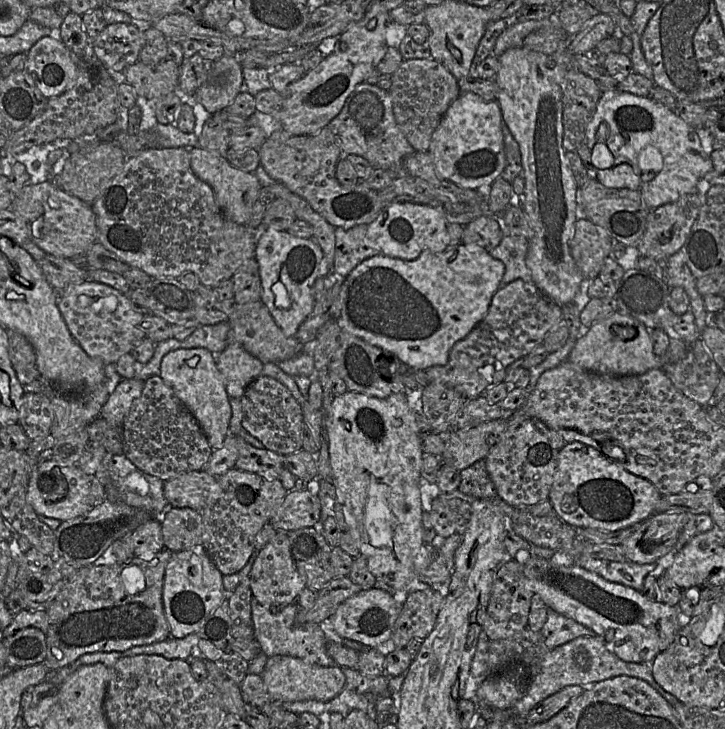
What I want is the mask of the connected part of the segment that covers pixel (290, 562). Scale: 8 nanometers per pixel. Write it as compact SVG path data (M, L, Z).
M277 531L260 550L248 574L248 581L253 598L268 609L273 604L286 606L296 602L306 585L292 557L288 531Z

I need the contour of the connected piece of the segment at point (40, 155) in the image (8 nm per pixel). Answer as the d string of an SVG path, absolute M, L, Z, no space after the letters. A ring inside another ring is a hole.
M61 139L51 143L33 146L25 152L14 156L15 161L23 163L30 175L29 184L39 184L49 180L48 156L58 148L68 148L79 139Z

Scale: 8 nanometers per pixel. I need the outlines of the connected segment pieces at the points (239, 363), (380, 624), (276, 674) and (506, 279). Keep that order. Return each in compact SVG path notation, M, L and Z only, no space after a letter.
M229 344L225 350L216 355L216 364L222 374L229 398L241 398L248 386L262 374L264 363L238 344Z
M371 588L359 592L340 604L327 624L344 639L359 642L370 648L377 648L391 639L394 623L401 609L401 605L390 594Z
M285 655L268 657L261 677L273 703L304 700L326 702L336 697L345 688L345 676L341 667L322 667Z
M505 234L500 243L489 251L493 258L502 261L505 265L502 285L518 279L532 282L532 274L526 264L528 247L527 238Z

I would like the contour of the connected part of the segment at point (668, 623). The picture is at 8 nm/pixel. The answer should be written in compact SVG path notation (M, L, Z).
M533 556L523 571L545 605L602 637L606 648L626 662L651 663L674 641L679 631L679 609L647 598L631 587L610 582L575 563L552 563Z

